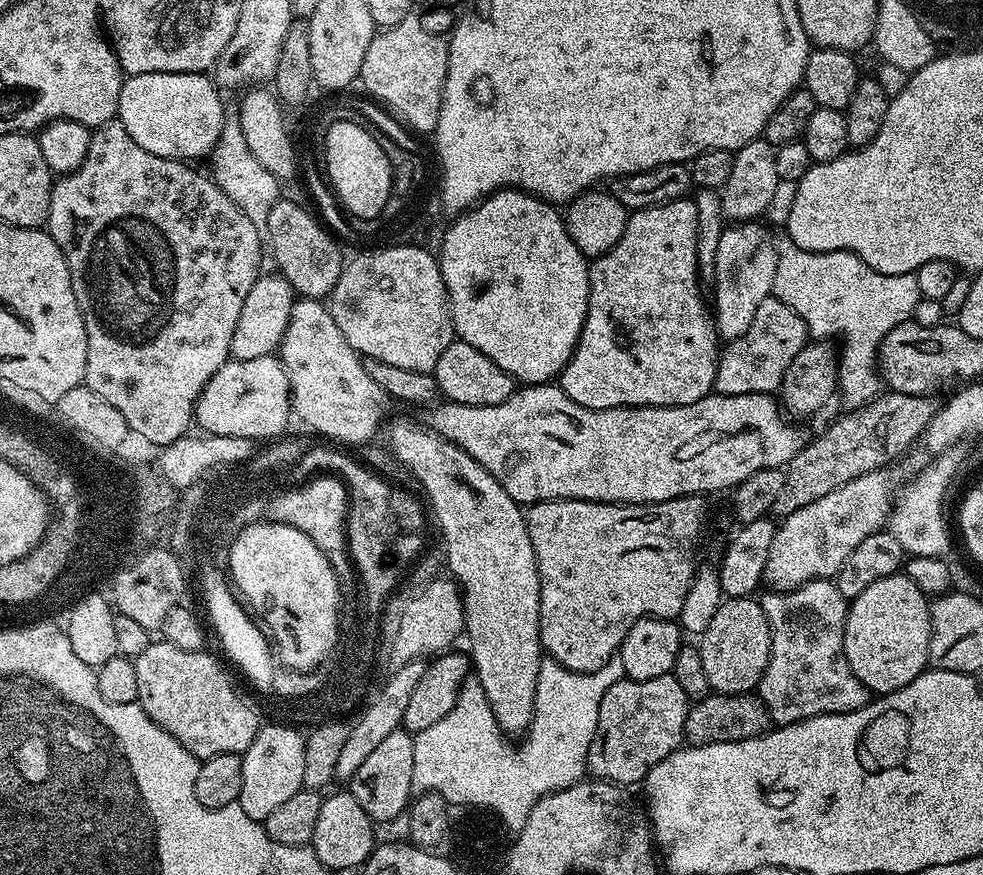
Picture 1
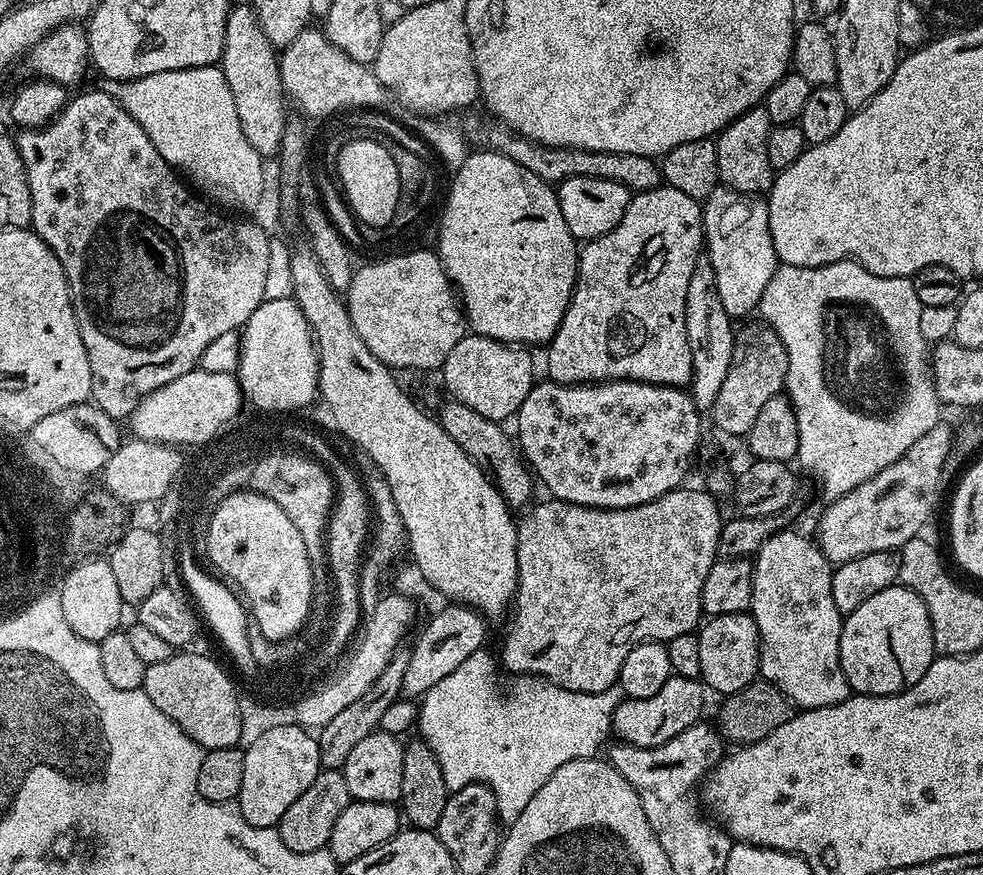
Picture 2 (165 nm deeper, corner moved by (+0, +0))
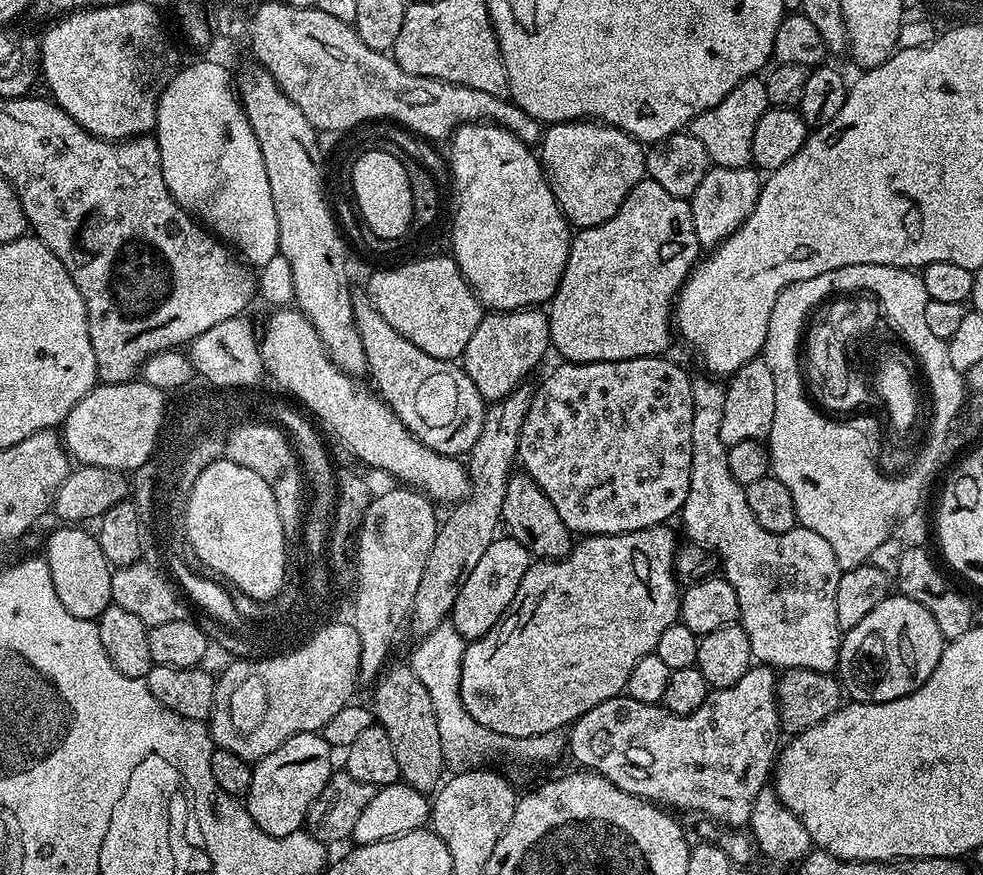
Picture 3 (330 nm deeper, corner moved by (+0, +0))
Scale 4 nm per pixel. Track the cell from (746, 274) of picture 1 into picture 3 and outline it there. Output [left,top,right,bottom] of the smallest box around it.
[690,166,761,250]

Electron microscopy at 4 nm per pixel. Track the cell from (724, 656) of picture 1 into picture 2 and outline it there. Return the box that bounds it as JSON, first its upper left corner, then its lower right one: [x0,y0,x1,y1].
[698,612,760,694]

